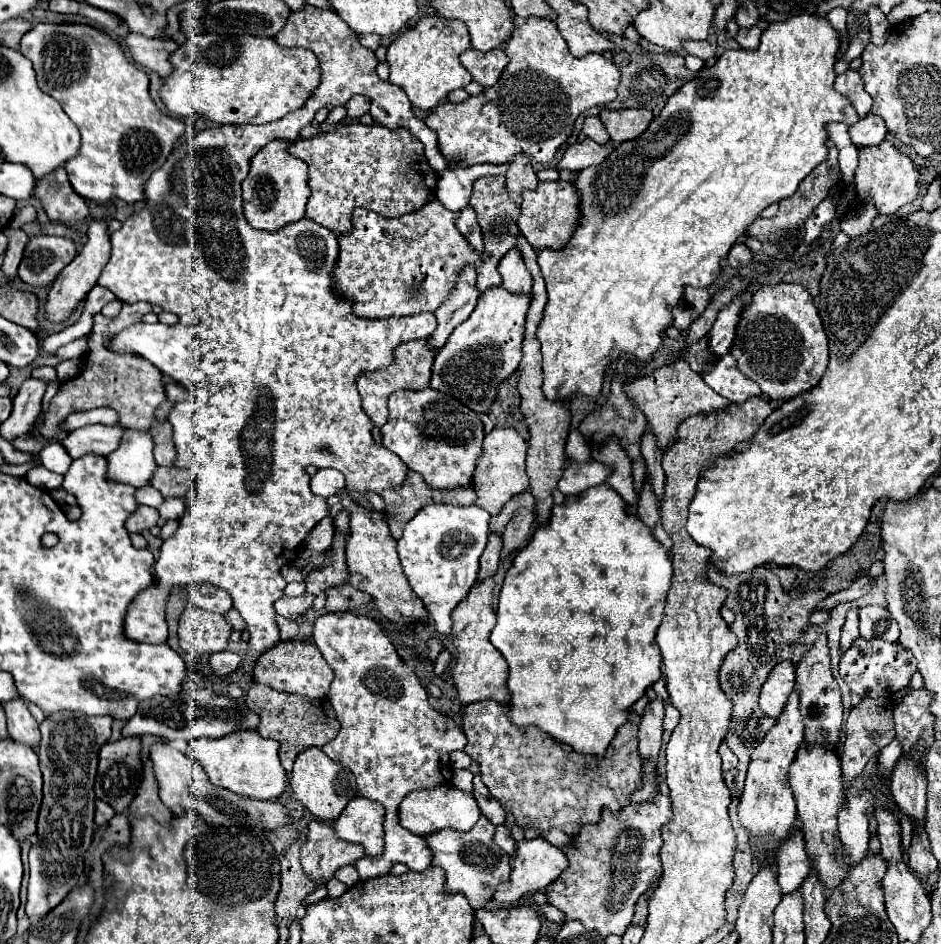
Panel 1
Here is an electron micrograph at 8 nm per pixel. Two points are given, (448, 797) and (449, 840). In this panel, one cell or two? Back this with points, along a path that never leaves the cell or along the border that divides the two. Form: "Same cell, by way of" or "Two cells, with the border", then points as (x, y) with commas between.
Two cells, with the border (426, 838), (440, 830), (470, 831), (482, 814)

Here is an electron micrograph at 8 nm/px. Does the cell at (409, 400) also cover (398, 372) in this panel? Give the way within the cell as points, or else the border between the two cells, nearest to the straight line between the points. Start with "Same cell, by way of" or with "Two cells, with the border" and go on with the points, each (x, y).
Two cells, with the border (381, 429), (387, 423), (389, 416), (388, 400), (393, 393), (403, 389), (425, 390), (430, 388)

